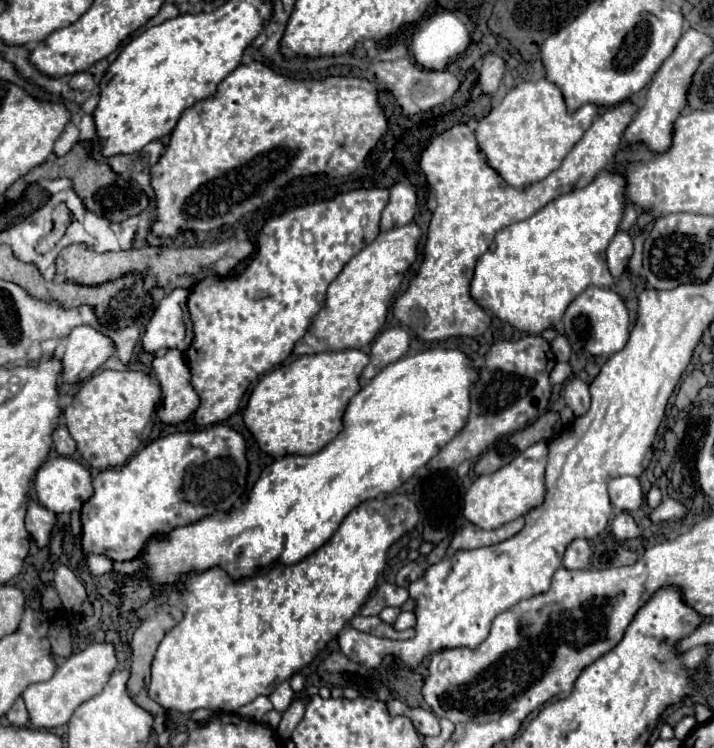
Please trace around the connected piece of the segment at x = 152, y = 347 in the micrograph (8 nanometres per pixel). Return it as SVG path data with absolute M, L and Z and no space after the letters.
M174 289L160 301L158 309L154 311L150 323L146 325L142 345L144 345L144 351L156 353L158 349L180 347L184 337L186 337L184 309Z

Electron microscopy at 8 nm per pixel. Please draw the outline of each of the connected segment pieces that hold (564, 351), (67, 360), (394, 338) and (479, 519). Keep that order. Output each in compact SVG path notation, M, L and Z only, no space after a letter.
M558 335L550 345L552 345L552 349L554 349L558 361L568 361L568 359L570 359L570 351L572 351L572 349L570 349L570 343L568 343L566 337Z
M80 325L76 327L66 345L66 353L62 357L64 363L64 373L62 379L68 383L78 383L94 375L96 369L104 365L108 357L116 353L114 341L96 331L90 325Z
M402 325L382 331L370 347L370 363L362 371L360 383L370 381L376 373L380 373L380 369L384 369L384 365L396 361L396 357L404 357L408 353L408 347L410 347L410 335Z
M540 441L514 457L512 463L504 465L496 473L480 475L464 495L464 517L482 529L498 529L500 525L514 521L520 515L526 515L532 505L540 505L540 501L544 499L546 459L548 447L544 441Z

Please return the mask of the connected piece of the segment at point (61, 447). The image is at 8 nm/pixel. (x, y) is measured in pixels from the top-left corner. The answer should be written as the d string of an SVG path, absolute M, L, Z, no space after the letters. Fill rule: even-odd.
M60 423L60 427L54 431L52 435L54 439L54 449L58 455L66 455L66 457L74 457L76 455L76 441L70 437L68 427L64 423Z

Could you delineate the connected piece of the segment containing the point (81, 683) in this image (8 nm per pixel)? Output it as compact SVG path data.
M108 641L90 643L84 651L78 651L74 655L70 655L56 669L52 679L42 681L42 683L32 683L22 693L22 697L24 697L24 701L28 705L32 725L40 727L40 729L54 729L54 727L60 727L60 725L68 723L68 719L72 717L72 713L76 711L78 705L82 705L84 701L88 701L92 697L96 697L104 689L104 685L108 683L110 675L116 669L116 665L118 665L116 649Z

